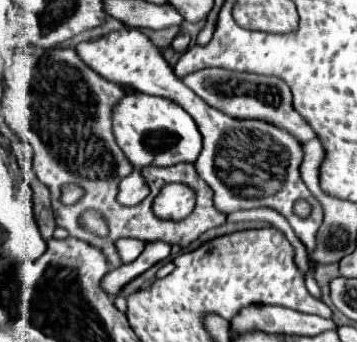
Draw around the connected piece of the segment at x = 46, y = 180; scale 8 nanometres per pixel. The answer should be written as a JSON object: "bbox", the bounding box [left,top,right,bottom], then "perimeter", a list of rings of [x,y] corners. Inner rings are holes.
{"bbox":[26,48,226,268],"perimeter":[[[36,48],[30,52],[34,60],[34,78],[32,78],[32,104],[30,104],[30,132],[26,140],[30,140],[34,148],[34,172],[42,184],[48,186],[52,194],[52,210],[56,216],[56,224],[66,228],[70,236],[76,236],[94,248],[102,250],[110,268],[116,268],[122,264],[118,258],[118,252],[114,248],[116,238],[138,238],[144,242],[152,240],[164,240],[168,244],[180,244],[188,246],[192,240],[196,240],[202,232],[220,226],[226,222],[226,214],[216,210],[212,204],[212,188],[196,174],[194,164],[180,162],[170,168],[154,168],[146,166],[142,176],[150,184],[150,194],[146,200],[142,200],[136,206],[122,206],[116,200],[118,184],[122,178],[126,178],[134,166],[128,162],[124,152],[120,150],[114,134],[112,134],[112,110],[120,98],[126,96],[126,90],[114,82],[108,82],[100,74],[96,74],[92,68],[88,68],[76,54],[74,48]],[[66,182],[76,182],[86,190],[86,196],[76,202],[74,206],[64,206],[60,202],[60,188]],[[170,182],[186,184],[196,192],[196,206],[190,216],[184,220],[162,220],[152,212],[152,202],[160,194],[162,186]],[[94,210],[102,214],[106,220],[110,234],[106,238],[84,230],[78,224],[78,218],[82,212]]]}

